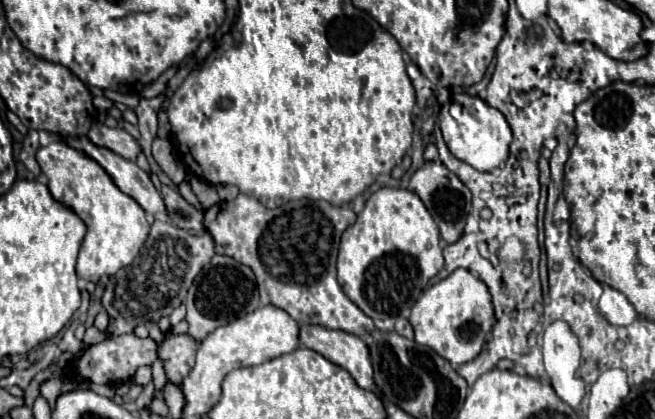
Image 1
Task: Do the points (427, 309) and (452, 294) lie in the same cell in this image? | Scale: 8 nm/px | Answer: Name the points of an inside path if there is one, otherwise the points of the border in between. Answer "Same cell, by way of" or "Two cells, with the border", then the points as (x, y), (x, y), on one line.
Same cell, by way of (441, 300)

